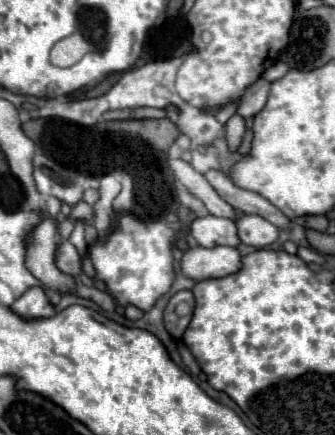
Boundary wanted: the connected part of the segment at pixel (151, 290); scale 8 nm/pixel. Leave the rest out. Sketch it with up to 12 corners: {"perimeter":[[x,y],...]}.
{"perimeter":[[120,214],[90,256],[120,306],[150,310],[174,280],[174,230]]}

